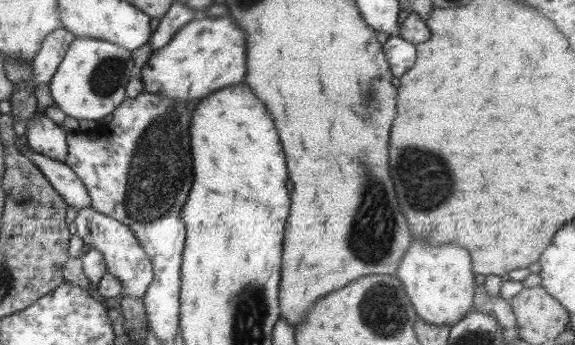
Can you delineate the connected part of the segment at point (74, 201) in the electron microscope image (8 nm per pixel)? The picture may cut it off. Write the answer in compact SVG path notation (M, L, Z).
M27 145L25 155L44 175L44 178L62 197L67 206L77 209L89 206L89 198L82 181L70 170L66 163L42 156Z

